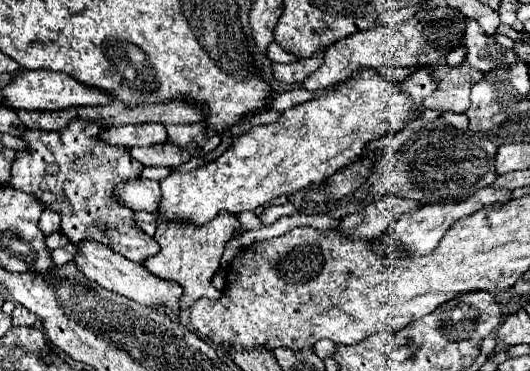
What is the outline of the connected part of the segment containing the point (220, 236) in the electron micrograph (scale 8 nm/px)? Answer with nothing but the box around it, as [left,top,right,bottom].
[144,214,242,310]

